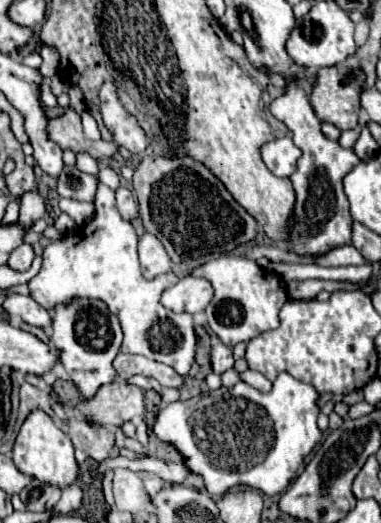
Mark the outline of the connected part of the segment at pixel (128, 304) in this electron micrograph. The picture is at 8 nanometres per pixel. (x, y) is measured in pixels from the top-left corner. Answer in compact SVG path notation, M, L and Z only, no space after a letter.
M99 184L95 208L97 212L87 226L71 236L51 242L45 248L43 266L39 274L29 280L29 296L47 310L53 310L57 302L67 302L69 298L101 298L121 322L121 352L141 354L171 366L181 376L187 376L195 360L197 338L193 330L193 318L191 314L173 314L159 302L163 290L173 286L179 278L173 272L161 274L153 280L145 280L141 276L135 228L131 222L125 222L119 216L113 190Z

